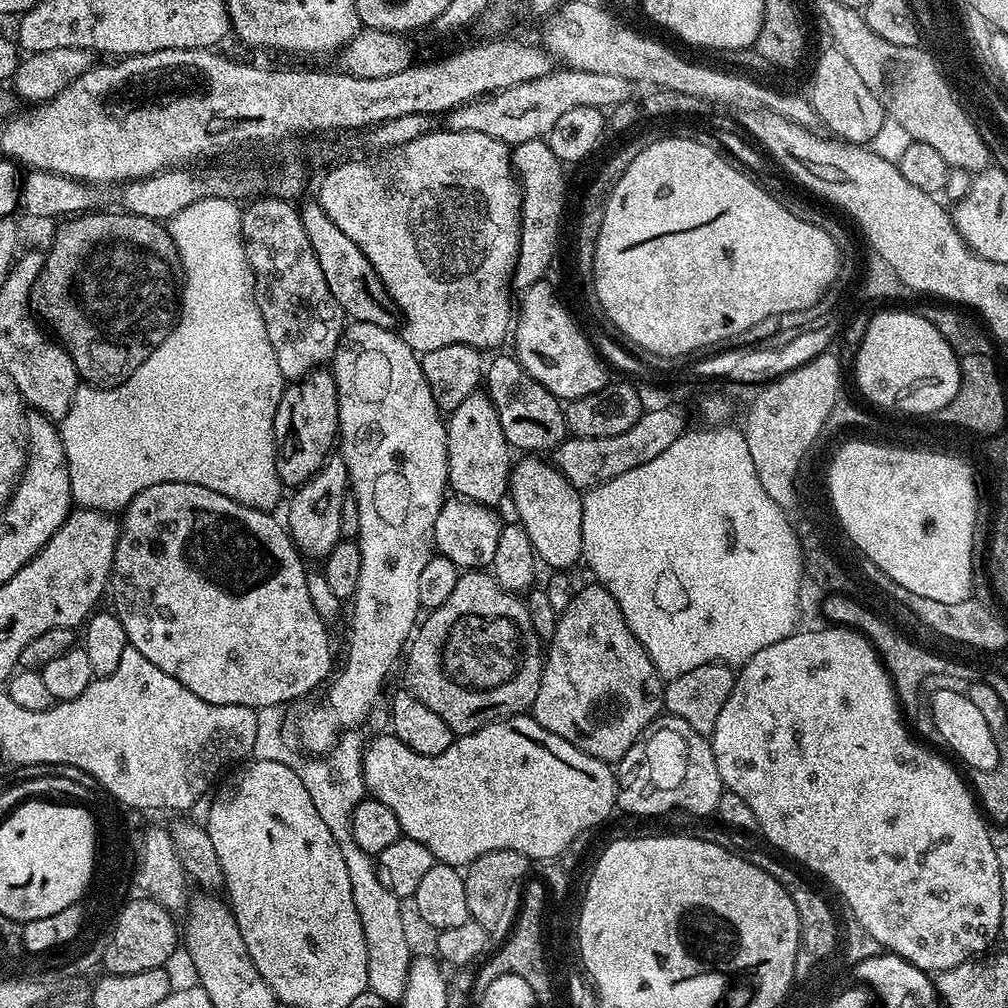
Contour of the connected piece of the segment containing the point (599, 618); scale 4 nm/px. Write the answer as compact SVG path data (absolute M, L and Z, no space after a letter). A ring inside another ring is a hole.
M589 582L572 597L570 606L559 613L552 639L547 641L544 669L538 686L538 694L530 709L532 719L539 722L550 734L566 738L578 750L599 760L619 762L648 731L648 727L661 715L664 708L664 686L646 650L634 638L626 626L618 602L601 584Z

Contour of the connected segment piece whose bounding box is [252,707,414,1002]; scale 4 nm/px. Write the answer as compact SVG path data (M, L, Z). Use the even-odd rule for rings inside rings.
M279 707L261 708L256 713L258 718L258 738L254 738L254 750L252 756L258 760L273 760L283 764L291 764L292 769L302 778L302 786L310 793L310 802L314 802L314 807L318 809L318 815L322 817L322 822L330 826L330 834L340 843L342 858L346 861L346 870L350 873L350 894L354 894L354 906L358 910L358 918L362 918L362 934L366 934L366 974L368 975L368 991L378 994L385 1002L399 1002L402 994L406 990L408 981L408 971L414 959L414 951L408 945L408 932L404 929L404 912L400 909L401 897L395 896L382 882L376 873L376 860L368 855L358 842L352 840L352 811L358 807L366 798L364 786L364 753L344 752L337 758L336 764L332 758L304 758L308 760L295 760L292 758L292 748L288 745L288 740L284 737L284 716Z

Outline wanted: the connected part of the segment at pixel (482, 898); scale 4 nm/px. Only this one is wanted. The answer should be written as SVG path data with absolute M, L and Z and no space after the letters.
M490 850L482 854L473 864L467 865L463 873L466 886L466 906L470 906L470 919L478 922L490 938L507 937L520 915L520 906L529 879L530 861L527 856L518 854L518 850Z

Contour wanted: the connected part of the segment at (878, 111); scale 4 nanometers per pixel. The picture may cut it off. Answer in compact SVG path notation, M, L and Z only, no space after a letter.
M828 46L816 60L816 69L812 72L810 103L816 111L819 123L824 123L833 137L847 144L871 145L886 119L886 113L878 98L870 94L866 82L862 82L854 66L850 66L846 54L842 54L834 46Z

